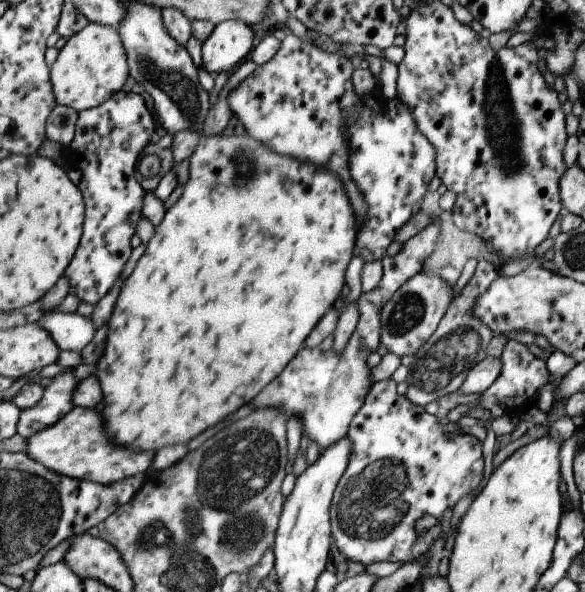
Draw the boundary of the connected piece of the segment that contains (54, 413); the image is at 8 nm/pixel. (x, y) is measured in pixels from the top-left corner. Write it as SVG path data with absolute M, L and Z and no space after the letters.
M73 368L53 377L50 385L43 387L43 397L34 407L20 410L16 433L20 437L27 438L37 431L43 430L63 415L66 415L73 406L71 404L72 392L79 382L72 376Z

